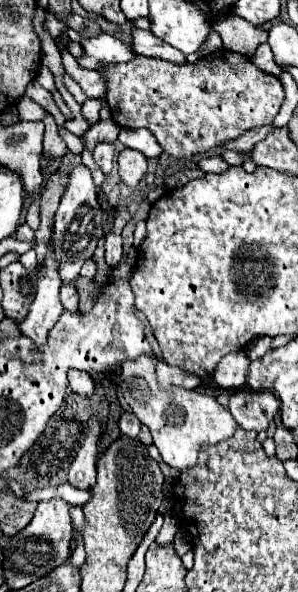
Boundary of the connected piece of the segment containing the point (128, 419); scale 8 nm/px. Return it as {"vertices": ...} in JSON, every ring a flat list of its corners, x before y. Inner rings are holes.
{"vertices":[[124,413,124,415,120,417,120,423,118,423,118,425,120,425,122,435,128,435,128,437,132,437,132,439,138,437,140,427,142,427,140,419,138,419,134,413]]}

